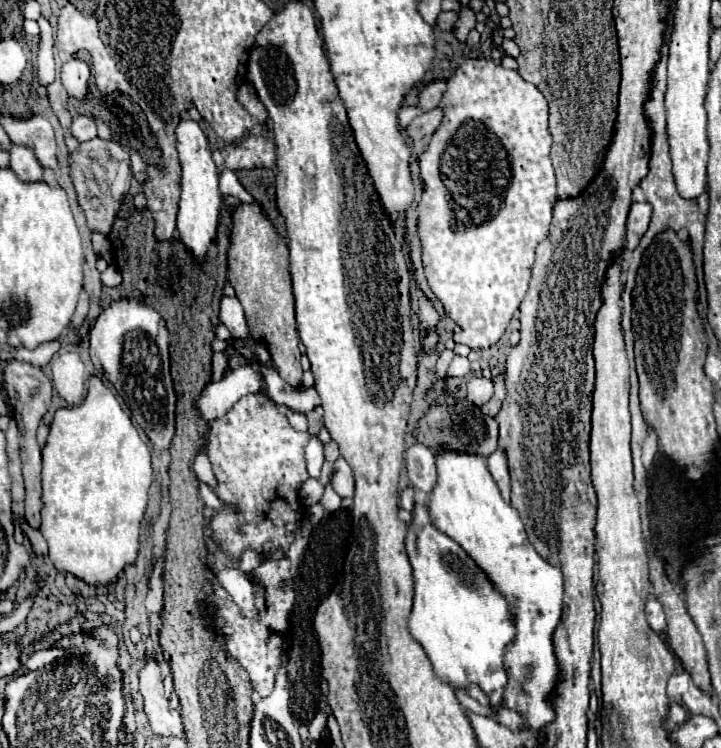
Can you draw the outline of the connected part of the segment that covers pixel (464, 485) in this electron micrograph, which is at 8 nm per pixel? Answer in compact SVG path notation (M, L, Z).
M442 448L434 452L434 456L438 482L428 496L430 520L484 568L498 592L514 604L516 638L504 652L510 676L504 706L520 712L530 728L540 730L556 716L548 704L548 692L552 692L552 684L556 684L556 656L550 636L562 614L562 572L534 550L518 512L502 500L484 456L450 448Z

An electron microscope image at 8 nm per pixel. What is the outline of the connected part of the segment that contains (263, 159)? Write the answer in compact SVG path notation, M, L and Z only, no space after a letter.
M250 134L238 144L213 150L212 159L221 174L222 168L230 168L234 172L240 168L270 168L276 162L276 152L272 140Z

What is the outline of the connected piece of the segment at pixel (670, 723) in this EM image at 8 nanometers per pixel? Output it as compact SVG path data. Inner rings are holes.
M674 702L674 704L670 704L670 708L668 708L668 714L666 714L666 718L664 718L662 726L664 726L664 730L670 730L670 728L676 728L676 726L680 726L680 724L682 724L686 718L688 718L688 712L686 712L686 708Z

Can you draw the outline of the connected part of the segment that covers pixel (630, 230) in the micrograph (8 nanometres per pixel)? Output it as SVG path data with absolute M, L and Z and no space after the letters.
M648 202L632 204L632 208L628 212L628 220L626 220L626 244L624 246L628 250L634 250L638 246L640 238L644 236L644 232L648 230L650 214L652 214L652 206Z

